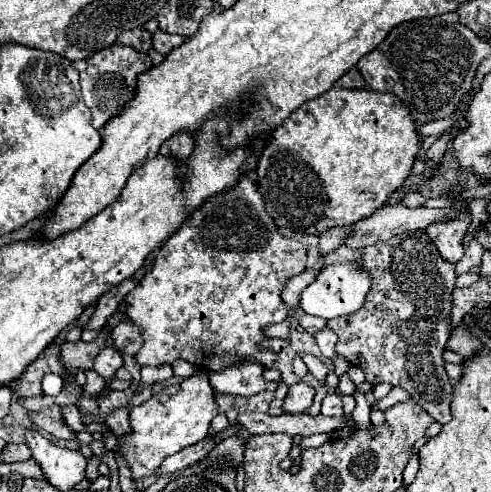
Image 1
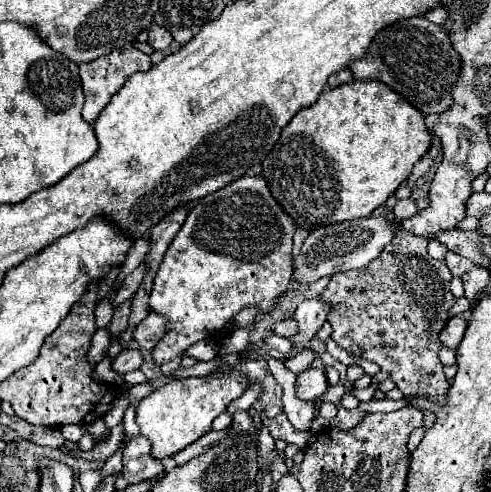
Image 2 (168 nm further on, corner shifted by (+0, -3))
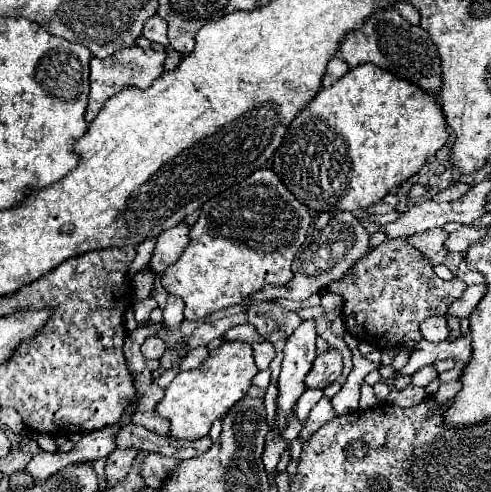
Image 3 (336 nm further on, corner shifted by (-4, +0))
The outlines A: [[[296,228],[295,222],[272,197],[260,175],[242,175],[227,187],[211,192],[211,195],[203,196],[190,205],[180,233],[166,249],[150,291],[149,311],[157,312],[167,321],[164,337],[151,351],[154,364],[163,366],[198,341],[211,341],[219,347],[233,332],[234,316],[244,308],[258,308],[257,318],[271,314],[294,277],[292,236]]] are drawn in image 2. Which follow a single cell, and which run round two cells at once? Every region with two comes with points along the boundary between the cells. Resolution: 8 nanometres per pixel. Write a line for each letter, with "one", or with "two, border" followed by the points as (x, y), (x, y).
A: one

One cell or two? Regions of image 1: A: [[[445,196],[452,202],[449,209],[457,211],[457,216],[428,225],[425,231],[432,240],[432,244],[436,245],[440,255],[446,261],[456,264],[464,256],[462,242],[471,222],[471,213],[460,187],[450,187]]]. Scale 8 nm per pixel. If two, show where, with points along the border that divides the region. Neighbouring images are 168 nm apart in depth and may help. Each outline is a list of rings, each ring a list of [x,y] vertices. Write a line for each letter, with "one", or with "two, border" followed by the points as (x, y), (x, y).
A: one

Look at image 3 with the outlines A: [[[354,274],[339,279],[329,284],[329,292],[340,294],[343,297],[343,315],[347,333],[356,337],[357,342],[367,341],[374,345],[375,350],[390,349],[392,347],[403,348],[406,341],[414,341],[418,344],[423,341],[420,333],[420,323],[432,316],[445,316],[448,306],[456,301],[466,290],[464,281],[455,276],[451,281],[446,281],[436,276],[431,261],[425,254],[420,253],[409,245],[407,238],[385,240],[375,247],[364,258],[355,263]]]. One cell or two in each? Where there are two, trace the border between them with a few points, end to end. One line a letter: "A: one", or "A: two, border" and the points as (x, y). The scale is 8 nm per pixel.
A: one

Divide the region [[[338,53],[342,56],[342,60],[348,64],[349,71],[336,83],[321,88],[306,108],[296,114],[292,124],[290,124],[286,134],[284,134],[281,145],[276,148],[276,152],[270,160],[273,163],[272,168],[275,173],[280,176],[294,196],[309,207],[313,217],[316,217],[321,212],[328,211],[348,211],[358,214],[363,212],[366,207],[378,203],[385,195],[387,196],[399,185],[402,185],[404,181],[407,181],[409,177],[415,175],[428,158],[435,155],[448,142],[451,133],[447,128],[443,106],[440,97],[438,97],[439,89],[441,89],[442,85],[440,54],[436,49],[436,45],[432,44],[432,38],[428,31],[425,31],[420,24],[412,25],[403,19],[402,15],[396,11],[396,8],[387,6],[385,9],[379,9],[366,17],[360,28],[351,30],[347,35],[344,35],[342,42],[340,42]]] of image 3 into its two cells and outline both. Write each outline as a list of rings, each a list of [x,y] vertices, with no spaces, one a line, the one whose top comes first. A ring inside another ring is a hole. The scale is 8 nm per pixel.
[[[393,6],[379,9],[364,19],[358,29],[351,30],[344,35],[340,42],[338,53],[349,68],[364,63],[379,65],[387,69],[395,77],[406,79],[418,85],[423,91],[438,96],[442,85],[442,70],[440,54],[428,31],[420,25],[412,25],[405,21]]]
[[[364,63],[357,65],[357,67],[349,68],[349,71],[339,81],[328,87],[321,88],[306,108],[296,114],[292,124],[290,124],[286,134],[284,134],[281,145],[279,148],[276,148],[276,152],[271,157],[270,162],[273,163],[273,170],[280,176],[287,188],[293,192],[300,202],[309,207],[311,216],[316,217],[321,212],[328,211],[348,211],[358,214],[359,212],[363,212],[366,207],[381,201],[385,195],[387,196],[391,191],[398,188],[399,185],[402,185],[404,181],[407,181],[409,177],[415,175],[428,158],[435,155],[448,142],[450,133],[447,128],[447,121],[444,116],[440,97],[423,91],[418,85],[410,83],[406,79],[395,77],[387,69],[381,69],[379,65]]]

